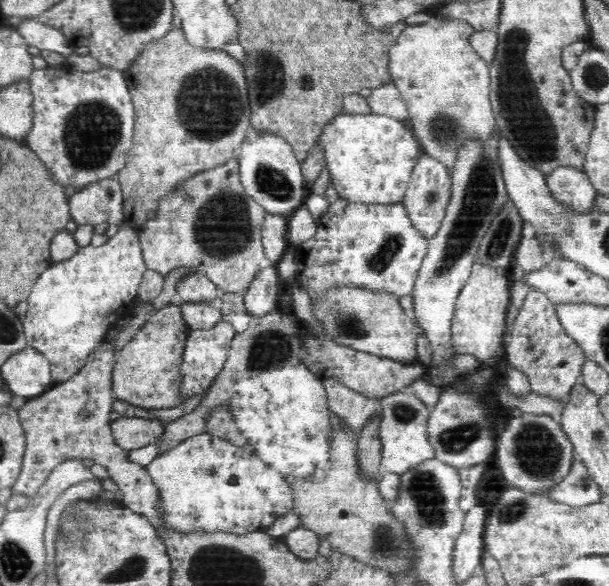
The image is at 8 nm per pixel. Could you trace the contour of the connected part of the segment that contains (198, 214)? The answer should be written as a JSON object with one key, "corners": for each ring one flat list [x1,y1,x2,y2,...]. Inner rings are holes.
{"corners":[[233,156,227,163,205,171,205,175,193,175,193,183,165,203,165,211,155,211,144,227,135,228,149,271,166,275,177,267,195,267,199,274,215,283,220,292,244,294,247,291,263,266,269,264,262,244,262,224,268,213,245,192,239,167,240,160]]}

